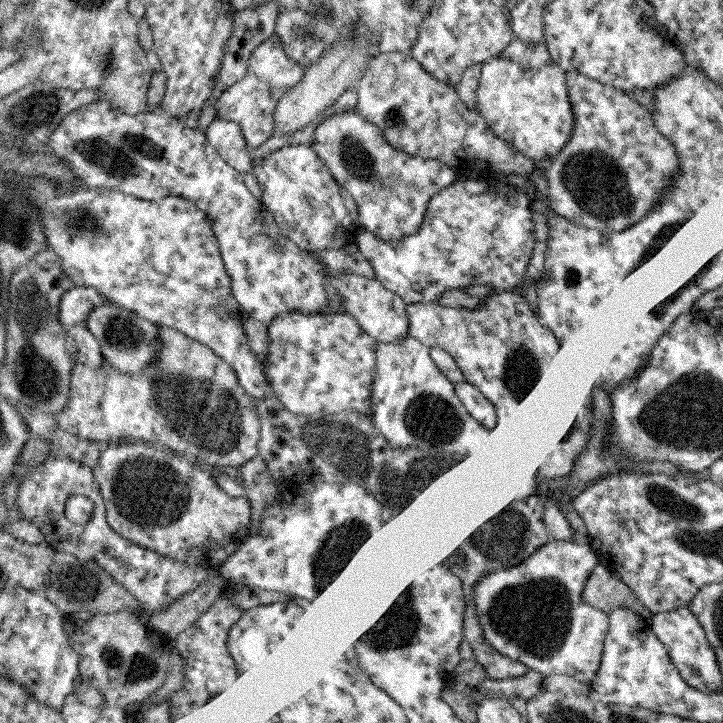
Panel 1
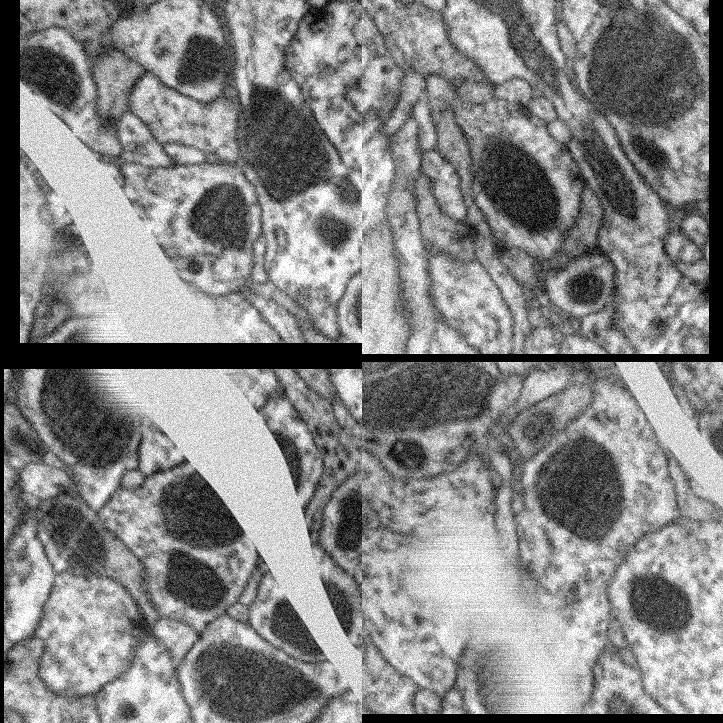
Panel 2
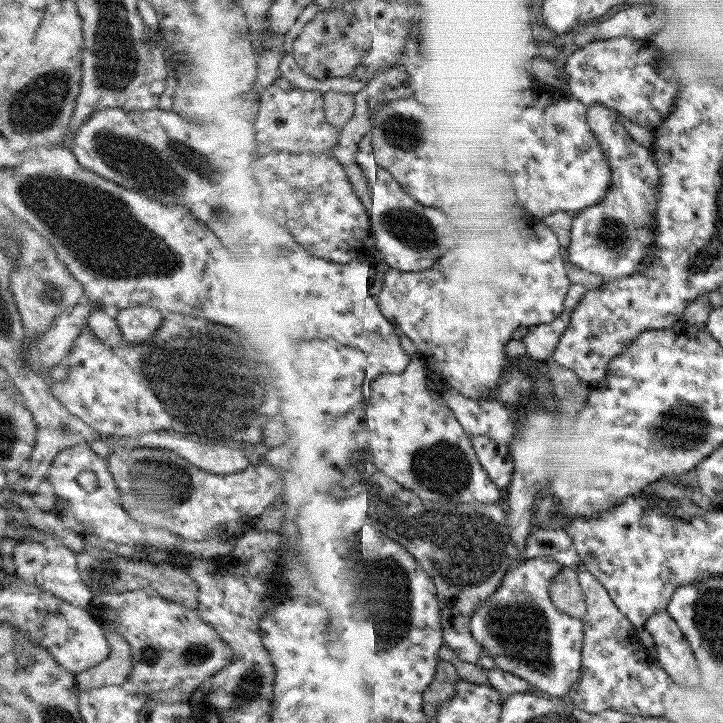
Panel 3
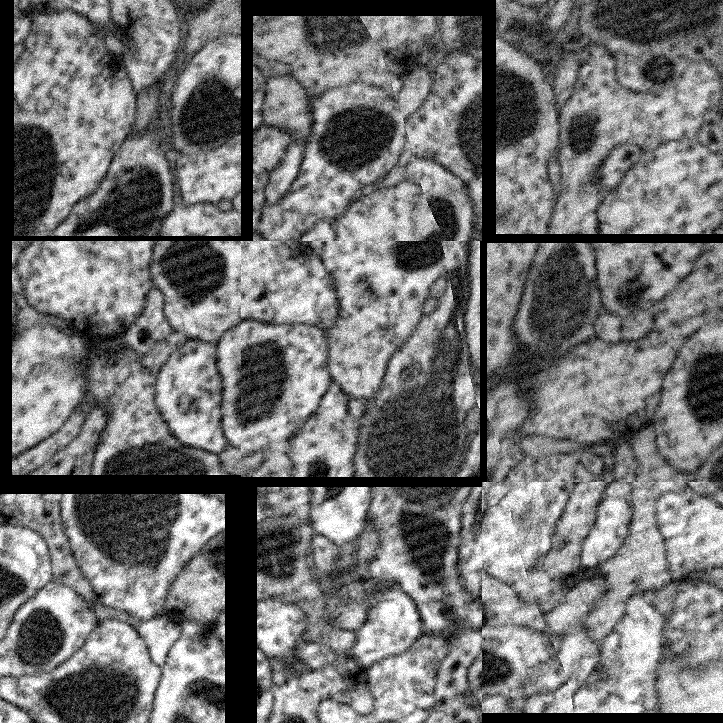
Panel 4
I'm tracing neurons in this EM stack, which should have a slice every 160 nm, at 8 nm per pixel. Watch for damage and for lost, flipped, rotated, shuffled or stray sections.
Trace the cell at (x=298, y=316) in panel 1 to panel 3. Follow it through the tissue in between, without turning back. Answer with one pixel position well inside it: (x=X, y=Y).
(x=332, y=373)

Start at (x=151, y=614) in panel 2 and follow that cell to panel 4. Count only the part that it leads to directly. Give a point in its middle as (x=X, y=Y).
(x=269, y=561)

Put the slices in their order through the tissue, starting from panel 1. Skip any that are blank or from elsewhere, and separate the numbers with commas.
1, 3, 4, 2

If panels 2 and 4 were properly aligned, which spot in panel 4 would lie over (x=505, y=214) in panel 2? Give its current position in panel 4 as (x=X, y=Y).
(x=542, y=547)

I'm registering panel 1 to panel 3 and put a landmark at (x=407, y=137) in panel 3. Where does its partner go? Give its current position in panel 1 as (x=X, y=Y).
(x=384, y=90)

